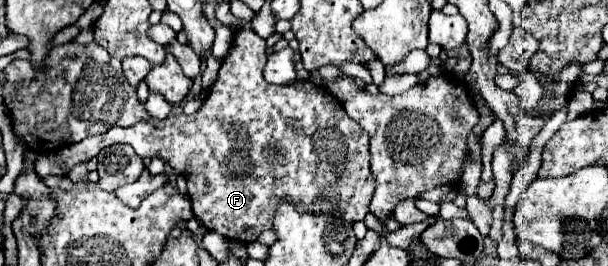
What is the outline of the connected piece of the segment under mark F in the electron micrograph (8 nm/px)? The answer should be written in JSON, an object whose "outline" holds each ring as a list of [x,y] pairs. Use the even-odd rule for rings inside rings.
{"outline":[[[237,30],[219,76],[195,114],[167,116],[163,120],[149,118],[129,128],[113,126],[103,136],[85,138],[79,144],[41,154],[35,162],[37,174],[43,178],[53,174],[65,176],[73,166],[89,162],[107,146],[129,144],[139,156],[161,156],[177,174],[185,176],[195,218],[199,218],[209,232],[217,232],[227,240],[241,244],[255,242],[263,230],[273,228],[275,208],[279,206],[279,200],[285,200],[287,196],[301,208],[307,208],[307,212],[331,212],[331,216],[339,216],[347,222],[363,222],[375,192],[375,178],[369,168],[371,154],[367,132],[347,116],[343,104],[331,96],[325,86],[313,84],[311,80],[297,80],[285,86],[267,84],[263,80],[268,57],[266,50],[265,40],[253,30]]]}

